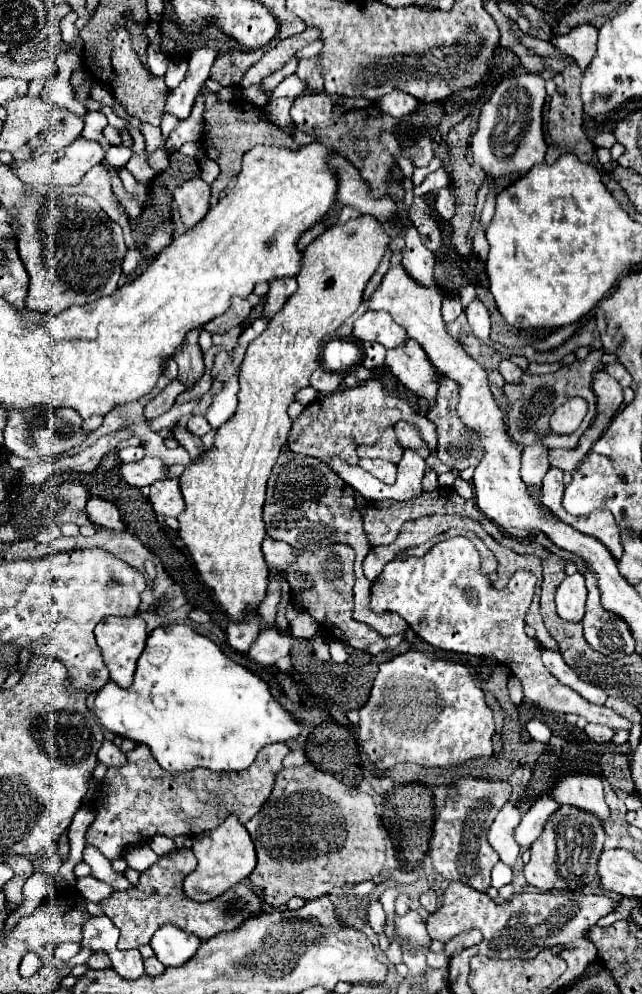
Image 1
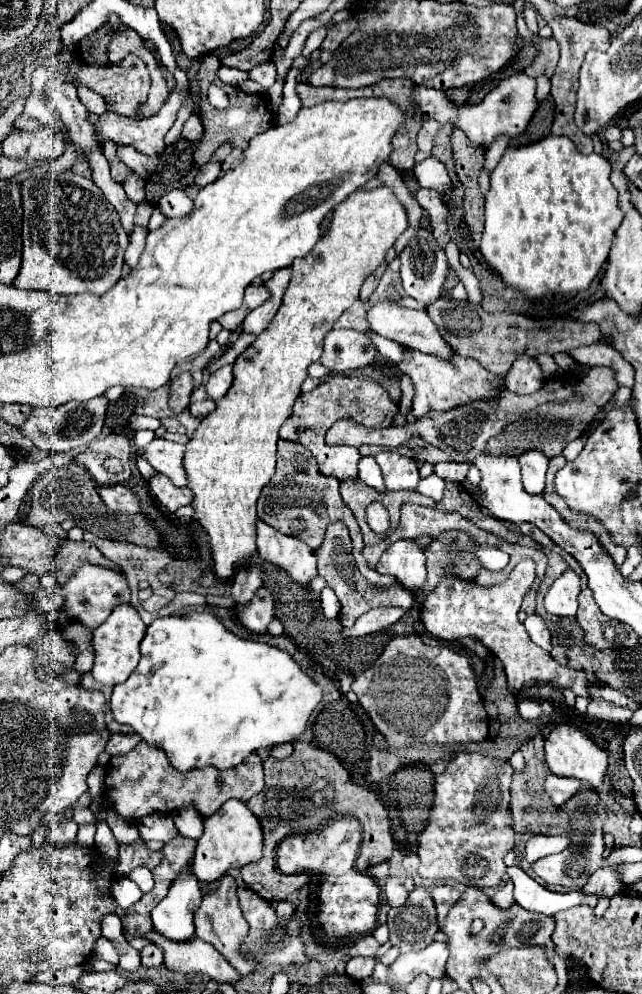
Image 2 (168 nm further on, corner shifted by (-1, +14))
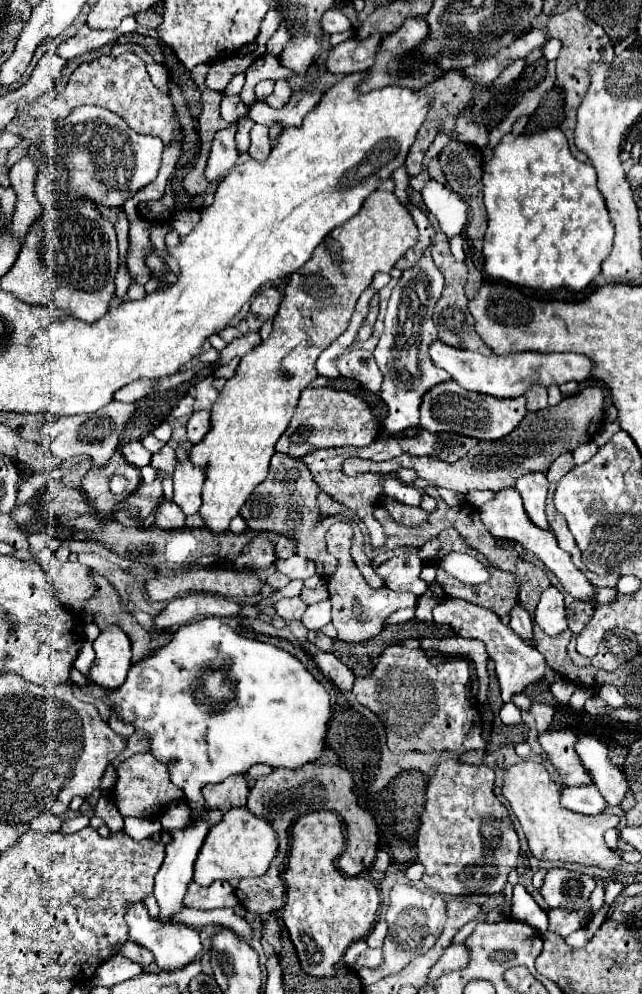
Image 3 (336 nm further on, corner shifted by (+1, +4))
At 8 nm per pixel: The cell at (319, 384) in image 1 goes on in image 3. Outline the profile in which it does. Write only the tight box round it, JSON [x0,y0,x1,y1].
[337,343,383,395]

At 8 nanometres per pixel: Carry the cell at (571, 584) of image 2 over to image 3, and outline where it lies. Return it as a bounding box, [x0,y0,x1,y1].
[533,587,567,635]

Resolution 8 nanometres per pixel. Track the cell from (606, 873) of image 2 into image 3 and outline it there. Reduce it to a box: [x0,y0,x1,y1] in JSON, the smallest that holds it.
[547,903,589,937]

